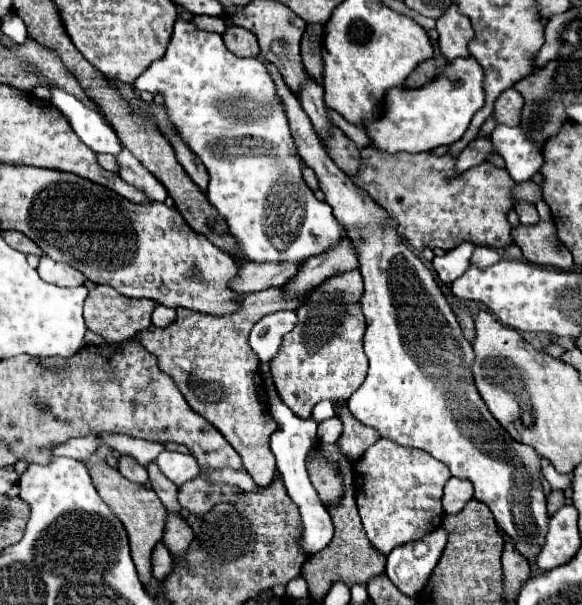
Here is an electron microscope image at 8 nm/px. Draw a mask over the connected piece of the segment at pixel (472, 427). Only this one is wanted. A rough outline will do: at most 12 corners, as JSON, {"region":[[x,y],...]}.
{"region":[[278,67],[302,161],[364,277],[356,421],[474,485],[516,551],[542,457],[490,415],[472,345],[392,217],[330,159]]}

